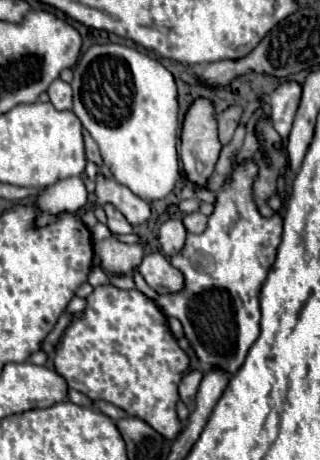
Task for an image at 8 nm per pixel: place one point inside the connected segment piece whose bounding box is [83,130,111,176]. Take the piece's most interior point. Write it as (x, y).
(91, 151)

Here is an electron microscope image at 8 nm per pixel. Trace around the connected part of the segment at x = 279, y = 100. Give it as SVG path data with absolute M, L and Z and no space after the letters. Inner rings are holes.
M295 80L283 82L271 92L269 104L271 104L273 126L283 136L283 140L287 140L287 136L289 136L299 100L301 100L301 84Z

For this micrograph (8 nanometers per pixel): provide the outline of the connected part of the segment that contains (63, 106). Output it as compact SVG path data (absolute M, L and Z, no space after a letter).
M57 78L51 88L49 88L49 98L51 98L51 104L57 108L57 110L71 110L73 106L73 94L71 94L71 86L67 82L63 82L61 78Z

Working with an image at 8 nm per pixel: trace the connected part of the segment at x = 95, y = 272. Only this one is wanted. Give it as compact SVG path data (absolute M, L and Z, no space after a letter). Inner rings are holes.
M93 267L89 273L87 282L90 283L93 287L109 285L109 277L104 273L105 272L100 267Z

